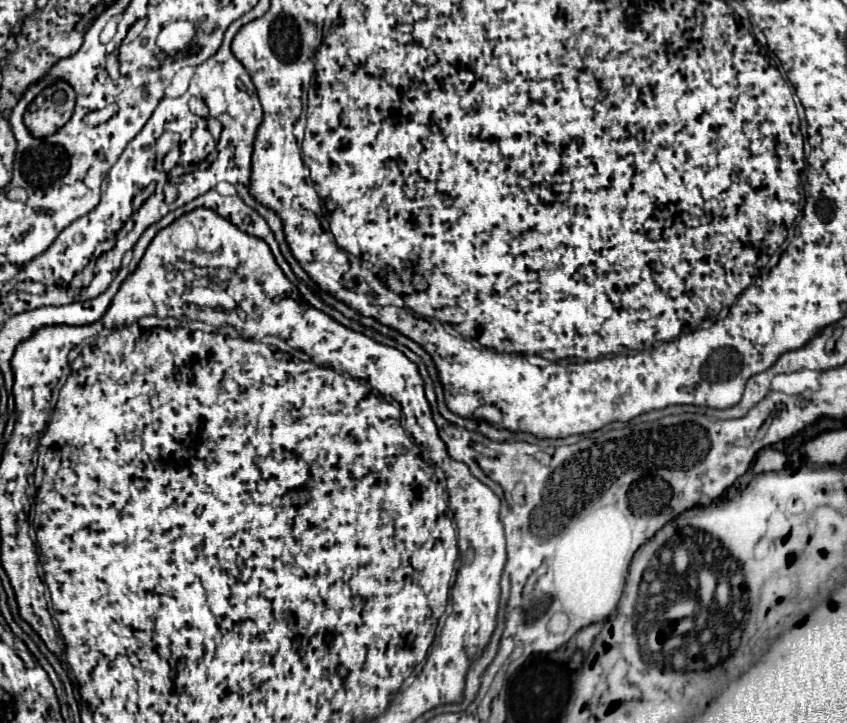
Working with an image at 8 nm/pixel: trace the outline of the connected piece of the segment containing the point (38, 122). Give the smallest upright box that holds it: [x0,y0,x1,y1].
[24,82,74,138]

